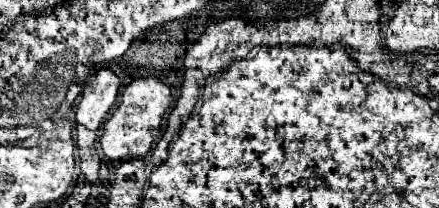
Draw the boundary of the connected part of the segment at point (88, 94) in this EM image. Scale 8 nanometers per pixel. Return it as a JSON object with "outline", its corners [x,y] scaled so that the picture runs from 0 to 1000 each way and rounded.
{"outline":[[[228,327],[187,433],[187,471],[169,529],[173,587],[191,596],[200,625],[223,625],[264,490],[269,413],[269,365],[251,327]]]}

